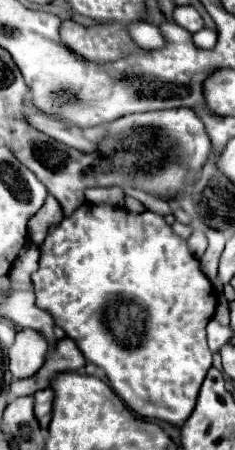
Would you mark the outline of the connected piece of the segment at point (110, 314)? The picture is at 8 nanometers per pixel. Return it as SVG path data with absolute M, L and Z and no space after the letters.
M82 203L70 217L62 219L58 225L50 227L48 237L40 245L40 253L42 253L40 267L32 275L32 283L34 283L34 291L36 291L36 305L52 315L54 323L58 327L62 327L70 339L76 341L78 349L84 353L84 357L90 363L104 369L104 373L110 381L110 387L136 415L146 417L146 419L162 419L162 421L168 421L168 423L180 427L186 421L186 417L190 417L190 411L194 411L194 403L196 403L200 385L206 377L206 371L212 367L212 351L208 349L208 343L206 343L206 325L212 319L212 315L216 311L216 301L218 301L216 289L212 289L210 279L200 269L200 263L194 257L194 253L190 251L188 241L178 237L172 231L172 227L166 223L166 219L158 213L152 213L152 211L130 213L124 207Z

